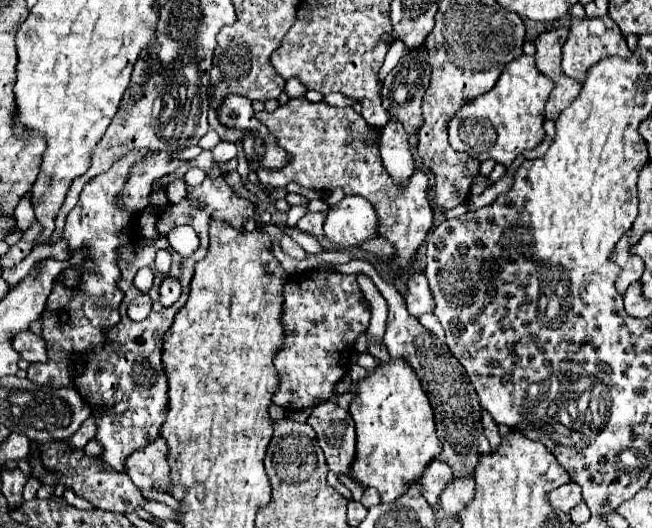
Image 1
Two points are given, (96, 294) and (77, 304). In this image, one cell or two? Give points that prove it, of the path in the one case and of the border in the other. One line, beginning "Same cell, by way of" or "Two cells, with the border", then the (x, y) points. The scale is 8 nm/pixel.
Same cell, by way of (77, 303)

